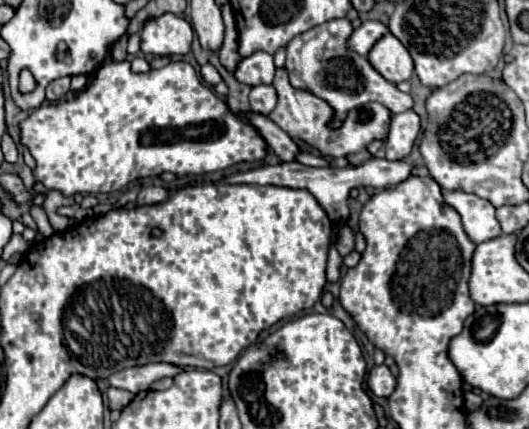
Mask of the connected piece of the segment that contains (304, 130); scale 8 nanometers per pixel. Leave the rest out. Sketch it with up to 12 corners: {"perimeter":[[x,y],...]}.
{"perimeter":[[277,69],[269,115],[323,157],[347,157],[385,139],[391,111],[367,103],[331,131],[329,105],[293,89]]}

